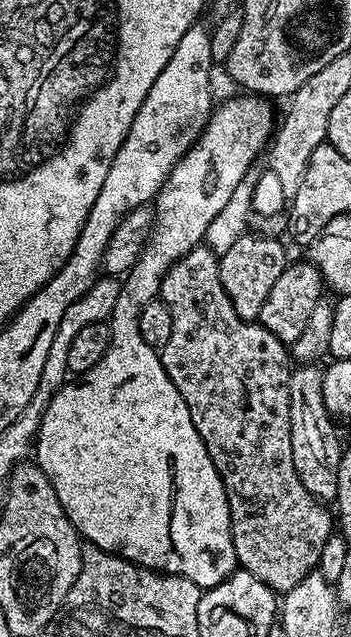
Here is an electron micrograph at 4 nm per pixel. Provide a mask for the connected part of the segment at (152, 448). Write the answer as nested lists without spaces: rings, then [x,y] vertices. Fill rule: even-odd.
[[[247,92],[242,95],[244,98],[231,98],[228,102],[223,102],[214,107],[211,111],[211,118],[207,121],[207,126],[199,134],[195,145],[180,158],[171,174],[163,181],[159,193],[153,199],[153,225],[149,230],[149,237],[146,239],[142,254],[135,262],[135,267],[127,271],[119,287],[117,304],[111,310],[109,325],[111,327],[111,343],[101,356],[101,360],[89,372],[78,375],[74,380],[64,382],[63,387],[58,390],[47,402],[43,409],[43,422],[39,426],[39,432],[33,442],[33,462],[34,465],[45,472],[49,484],[57,492],[57,500],[61,500],[61,508],[65,508],[65,516],[79,531],[80,535],[86,541],[102,550],[109,550],[112,554],[117,554],[125,558],[130,558],[132,562],[137,562],[148,570],[158,570],[165,574],[180,574],[182,578],[193,580],[201,588],[210,588],[221,584],[230,574],[235,573],[237,569],[237,559],[235,556],[235,545],[231,535],[231,513],[227,503],[227,493],[223,487],[221,476],[213,464],[213,460],[207,455],[205,444],[193,424],[193,416],[189,416],[189,408],[185,400],[181,400],[181,392],[169,380],[169,376],[163,367],[163,360],[160,351],[156,347],[145,344],[145,336],[139,335],[141,330],[141,312],[143,306],[149,304],[154,298],[159,297],[159,285],[163,283],[164,276],[167,275],[167,269],[179,258],[184,258],[193,247],[200,245],[206,236],[206,229],[212,223],[213,218],[221,212],[221,208],[229,203],[229,198],[233,195],[233,190],[240,184],[242,177],[253,170],[255,157],[259,153],[264,153],[265,147],[273,138],[273,122],[271,126],[271,106],[266,97],[256,96],[254,93]]]

